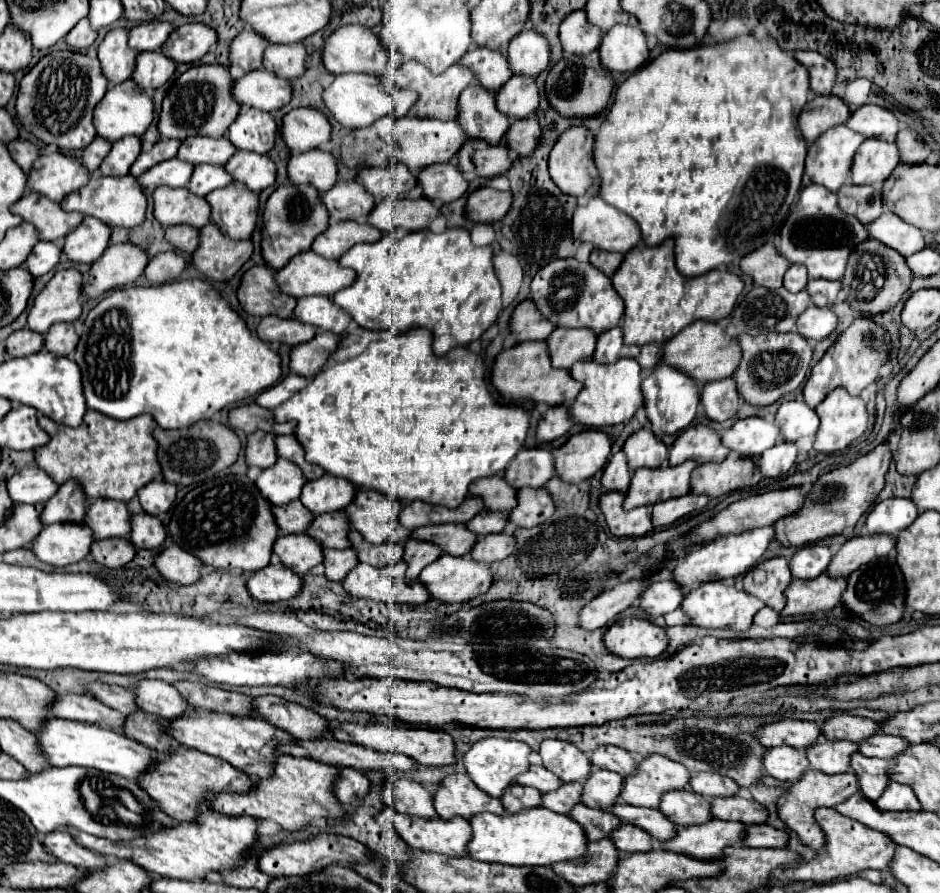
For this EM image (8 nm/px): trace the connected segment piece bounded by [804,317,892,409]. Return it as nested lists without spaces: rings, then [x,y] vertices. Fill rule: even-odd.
[[[858,317],[854,323],[836,339],[836,343],[826,351],[826,355],[812,367],[812,375],[804,387],[806,403],[816,409],[816,405],[836,387],[846,387],[850,395],[860,395],[870,383],[880,377],[880,367],[888,363],[892,353],[892,341],[886,341],[886,329],[874,323],[870,317]]]

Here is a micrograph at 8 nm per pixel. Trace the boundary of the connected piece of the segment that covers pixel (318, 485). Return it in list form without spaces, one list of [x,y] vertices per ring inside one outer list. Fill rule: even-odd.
[[[322,475],[320,479],[308,481],[304,485],[300,501],[314,515],[322,515],[346,509],[350,499],[354,499],[356,491],[358,489],[352,483],[346,483],[346,479],[338,479],[334,475]]]

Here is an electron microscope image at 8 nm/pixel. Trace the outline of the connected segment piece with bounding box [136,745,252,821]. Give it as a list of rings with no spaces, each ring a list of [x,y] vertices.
[[[178,745],[174,751],[160,755],[160,759],[156,759],[142,775],[138,775],[136,783],[142,791],[150,795],[150,799],[158,805],[160,811],[178,821],[190,821],[196,817],[196,807],[198,803],[204,803],[206,791],[244,793],[252,787],[250,777],[230,767],[230,763],[184,745]]]

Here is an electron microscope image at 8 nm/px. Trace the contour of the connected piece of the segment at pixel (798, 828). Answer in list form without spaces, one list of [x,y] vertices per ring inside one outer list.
[[[808,769],[802,779],[794,781],[792,787],[788,791],[784,791],[780,795],[780,799],[776,801],[776,809],[778,809],[778,817],[786,823],[786,827],[790,831],[794,831],[800,841],[804,845],[808,845],[810,849],[822,847],[822,829],[814,823],[814,809],[816,807],[832,807],[834,803],[840,803],[842,799],[846,799],[846,795],[854,795],[854,791],[858,791],[858,779],[848,771],[848,773],[838,773],[838,775],[826,775],[814,769]]]

